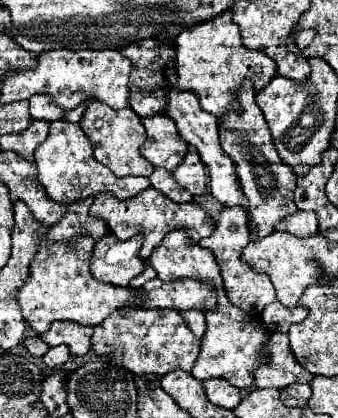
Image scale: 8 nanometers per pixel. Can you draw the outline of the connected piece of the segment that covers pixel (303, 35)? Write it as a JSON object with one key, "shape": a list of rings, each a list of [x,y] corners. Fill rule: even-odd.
{"shape":[[[298,29],[298,31],[294,31],[294,33],[292,33],[292,39],[294,39],[298,51],[304,51],[304,49],[308,47],[308,43],[312,41],[314,35],[316,35],[316,33],[314,33],[312,29]]]}

